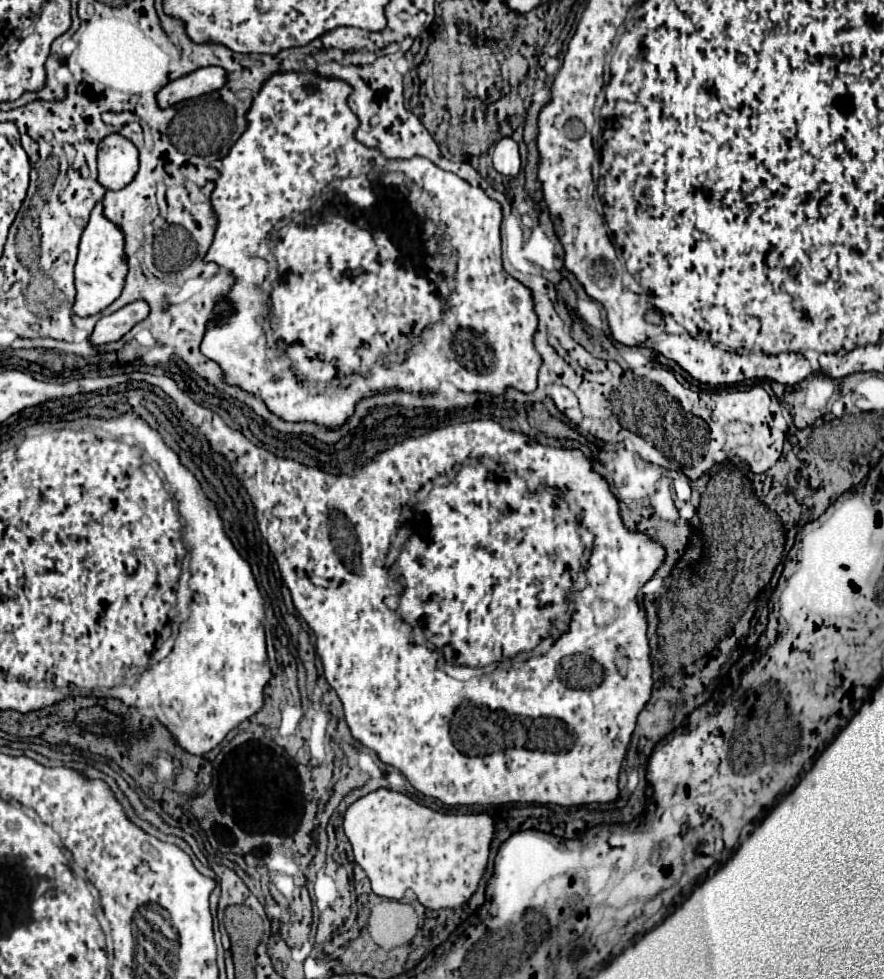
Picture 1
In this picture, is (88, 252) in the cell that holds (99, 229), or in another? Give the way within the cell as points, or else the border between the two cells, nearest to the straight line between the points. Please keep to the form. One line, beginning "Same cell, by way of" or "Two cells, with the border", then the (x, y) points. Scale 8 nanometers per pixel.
Same cell, by way of (93, 242)

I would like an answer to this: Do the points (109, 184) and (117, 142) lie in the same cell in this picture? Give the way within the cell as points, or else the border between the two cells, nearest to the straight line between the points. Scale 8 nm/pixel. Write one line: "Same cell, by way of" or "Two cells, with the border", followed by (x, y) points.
Same cell, by way of (112, 179), (125, 161), (128, 150)

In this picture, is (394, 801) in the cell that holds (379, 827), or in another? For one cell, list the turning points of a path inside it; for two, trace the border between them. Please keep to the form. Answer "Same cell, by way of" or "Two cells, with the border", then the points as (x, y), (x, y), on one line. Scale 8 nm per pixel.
Same cell, by way of (390, 814)

